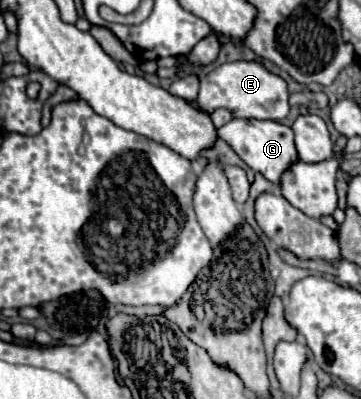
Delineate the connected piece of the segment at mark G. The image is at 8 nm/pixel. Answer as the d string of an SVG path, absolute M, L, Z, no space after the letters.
M232 118L232 122L226 122L224 126L216 128L216 134L226 140L232 150L254 170L260 172L266 180L280 184L280 176L284 170L292 166L292 162L298 160L296 146L294 146L294 132L290 126L284 126L280 122L272 120L256 120L256 118Z

